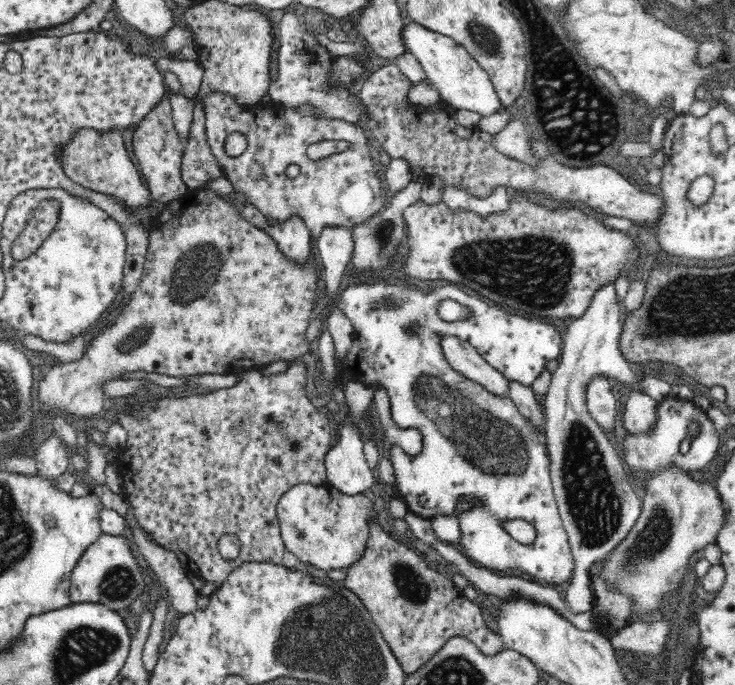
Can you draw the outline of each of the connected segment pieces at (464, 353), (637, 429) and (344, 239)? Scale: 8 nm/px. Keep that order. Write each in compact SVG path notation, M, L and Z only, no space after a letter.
M445 332L434 333L442 354L454 370L496 395L506 395L506 377L490 366L468 341Z
M630 389L622 424L630 437L651 437L659 425L659 400L645 391Z
M324 226L320 230L318 239L318 254L324 265L323 276L325 278L326 290L332 300L341 296L342 276L346 272L348 258L352 254L352 237L349 227Z

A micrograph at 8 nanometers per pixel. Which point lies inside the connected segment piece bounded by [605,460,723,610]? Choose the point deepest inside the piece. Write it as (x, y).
(679, 516)

